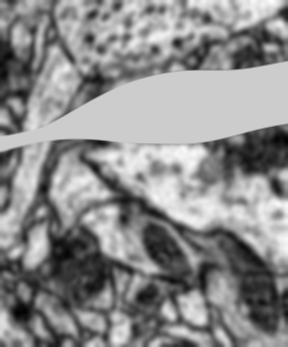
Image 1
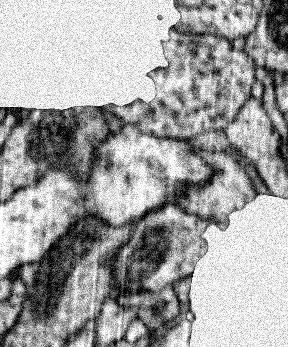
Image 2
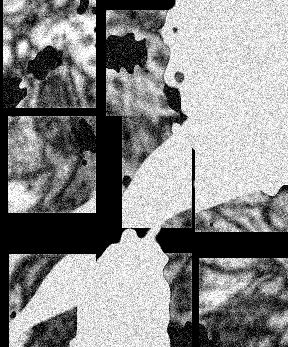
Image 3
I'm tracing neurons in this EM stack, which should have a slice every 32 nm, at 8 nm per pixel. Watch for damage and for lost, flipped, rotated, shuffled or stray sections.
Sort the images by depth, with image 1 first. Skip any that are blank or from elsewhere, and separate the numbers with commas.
1, 2, 3

